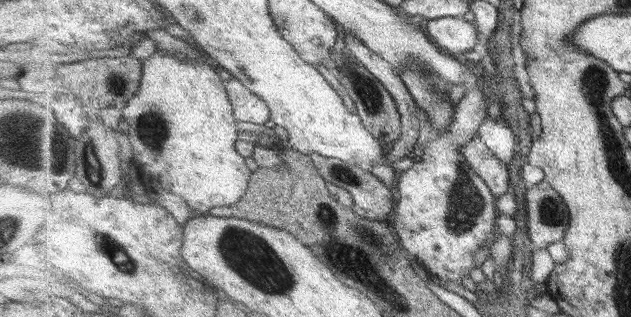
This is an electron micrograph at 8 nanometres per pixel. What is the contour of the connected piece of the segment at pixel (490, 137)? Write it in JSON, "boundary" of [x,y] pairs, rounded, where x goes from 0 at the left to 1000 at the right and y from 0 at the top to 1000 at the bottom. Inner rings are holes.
{"boundary":[[[796,369],[778,375],[770,372],[770,382],[759,407],[761,432],[767,438],[767,451],[783,476],[783,489],[808,514],[815,502],[815,470],[818,470],[818,426],[815,413],[805,401]]]}

